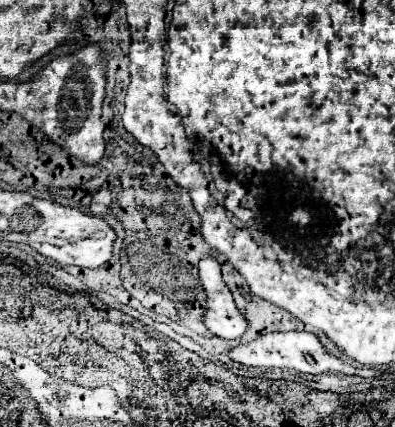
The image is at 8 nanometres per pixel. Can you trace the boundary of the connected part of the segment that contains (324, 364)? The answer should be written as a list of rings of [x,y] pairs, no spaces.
[[[277,331],[259,337],[259,341],[253,341],[243,347],[235,347],[229,351],[231,359],[251,365],[251,367],[283,367],[283,369],[297,369],[301,373],[309,375],[319,375],[319,373],[337,373],[337,375],[359,375],[368,377],[368,368],[351,367],[343,359],[331,355],[319,341],[317,335],[307,333],[307,331]]]

